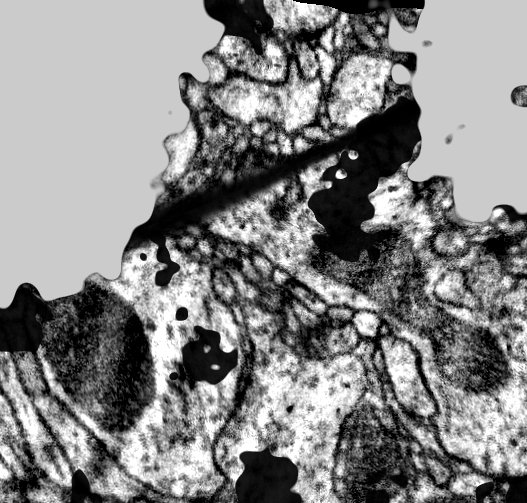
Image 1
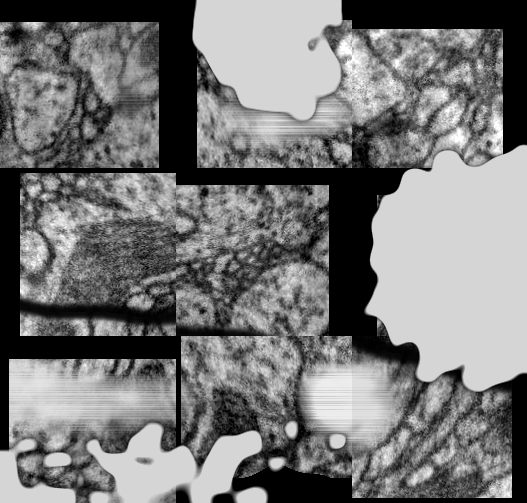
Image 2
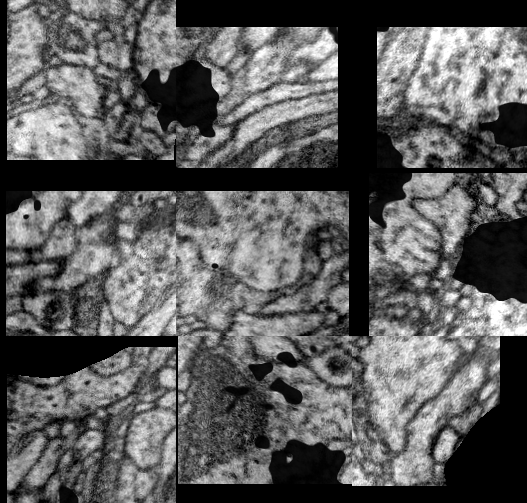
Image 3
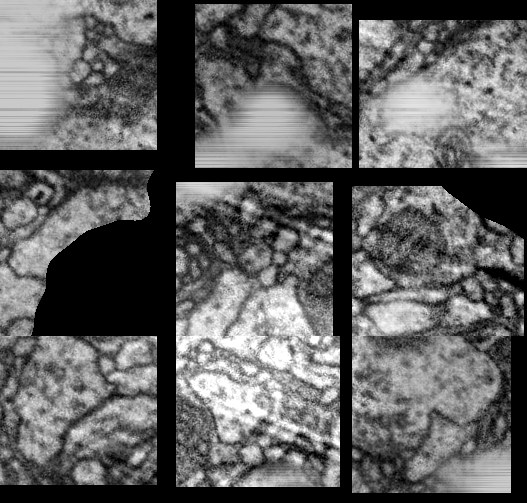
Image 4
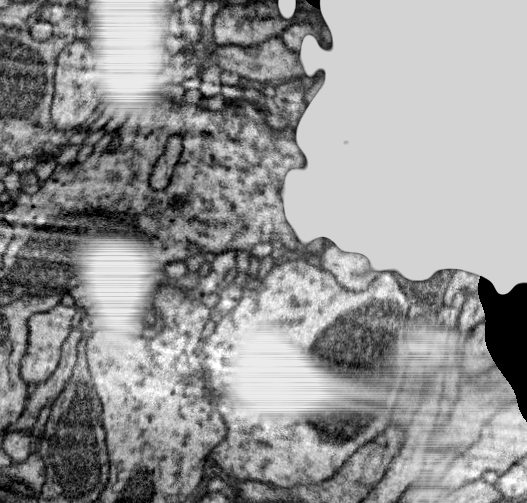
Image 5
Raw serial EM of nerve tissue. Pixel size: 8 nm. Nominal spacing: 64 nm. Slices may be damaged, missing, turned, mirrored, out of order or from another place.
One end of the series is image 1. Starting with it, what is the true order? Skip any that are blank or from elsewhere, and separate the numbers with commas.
1, 5, 2, 3, 4

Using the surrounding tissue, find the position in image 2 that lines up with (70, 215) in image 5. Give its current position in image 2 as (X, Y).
(111, 225)

